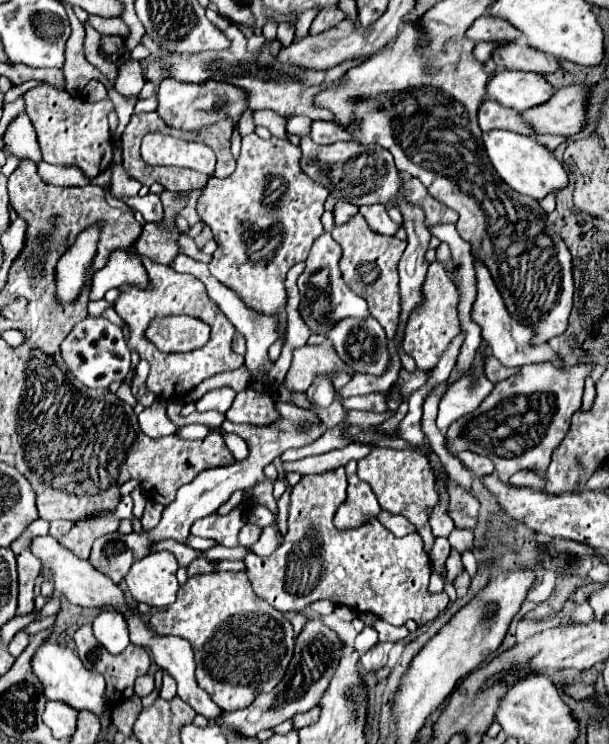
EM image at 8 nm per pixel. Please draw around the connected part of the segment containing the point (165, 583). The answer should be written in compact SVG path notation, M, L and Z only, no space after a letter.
M155 552L155 554L149 554L149 556L137 560L131 566L131 570L127 572L125 582L129 586L131 596L137 602L145 602L153 608L165 608L175 600L175 594L179 590L179 582L177 582L177 576L175 576L177 568L179 568L179 564L177 564L177 560L171 552Z

